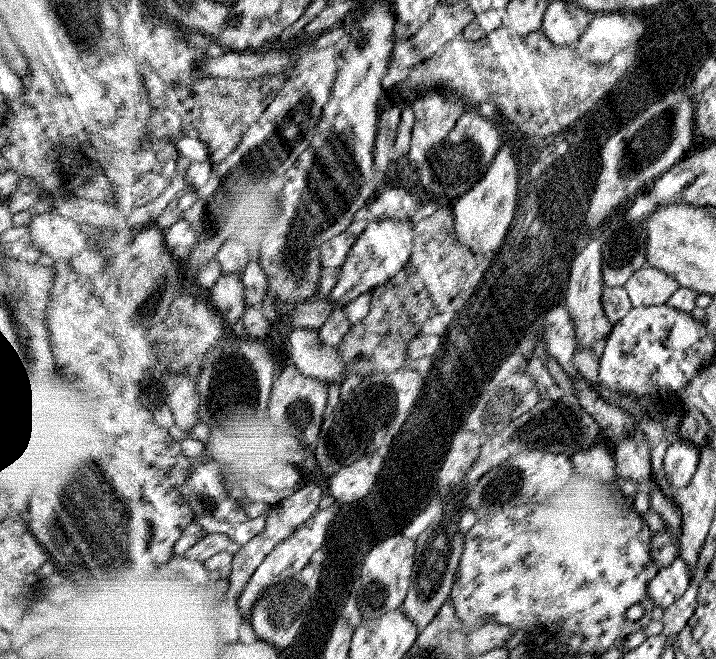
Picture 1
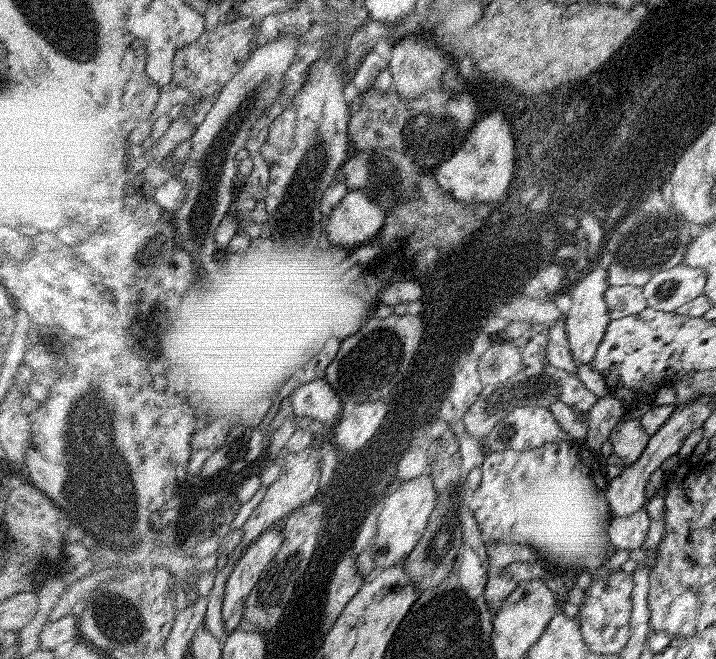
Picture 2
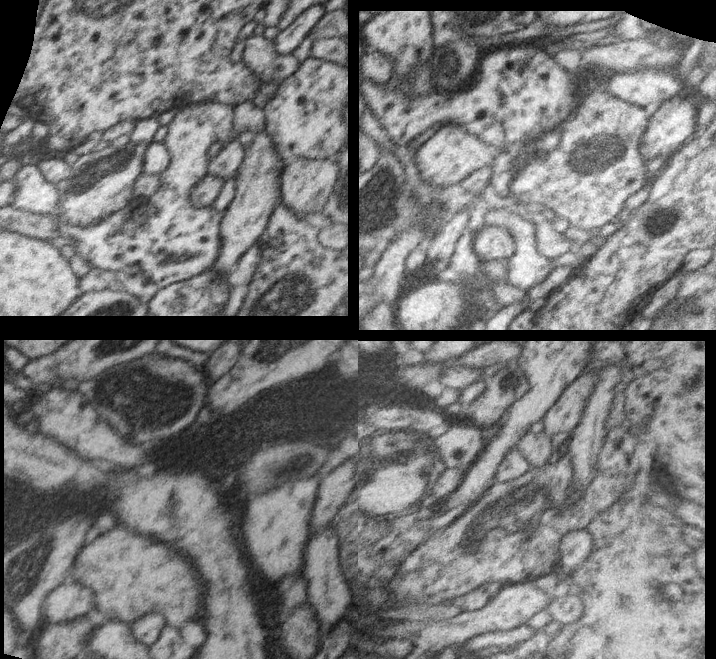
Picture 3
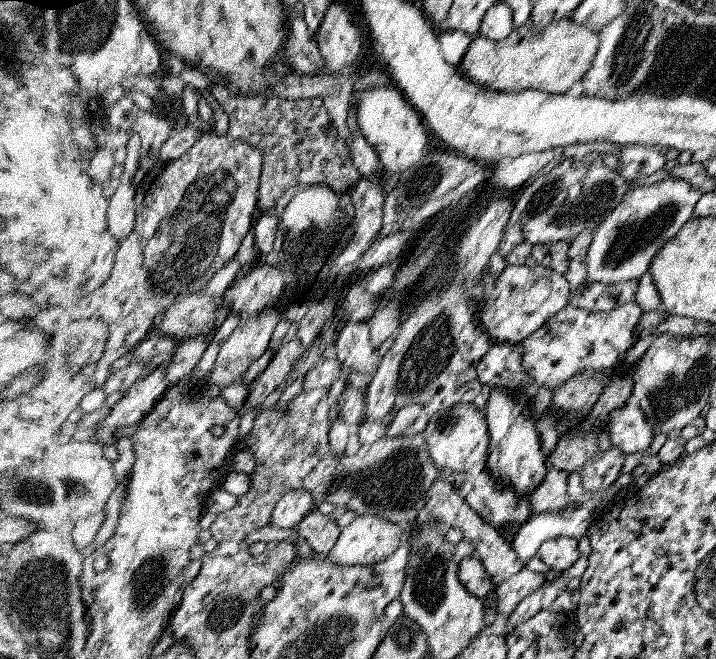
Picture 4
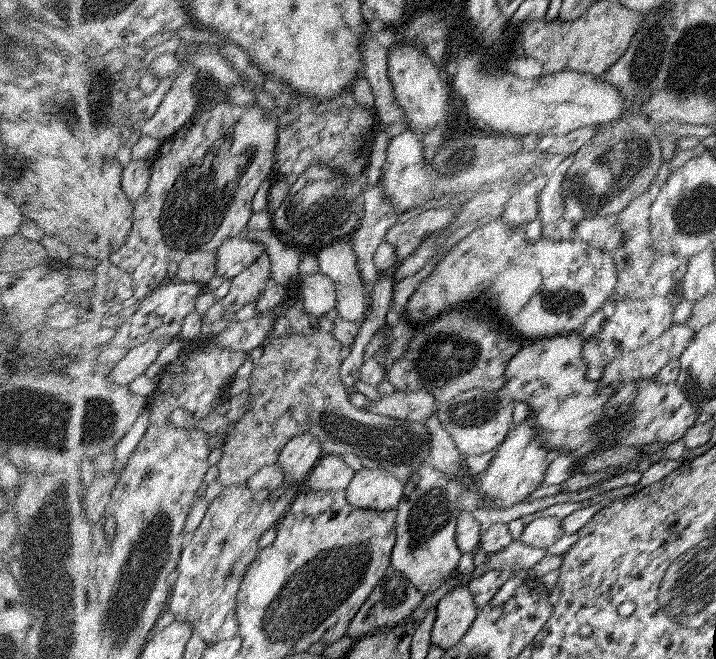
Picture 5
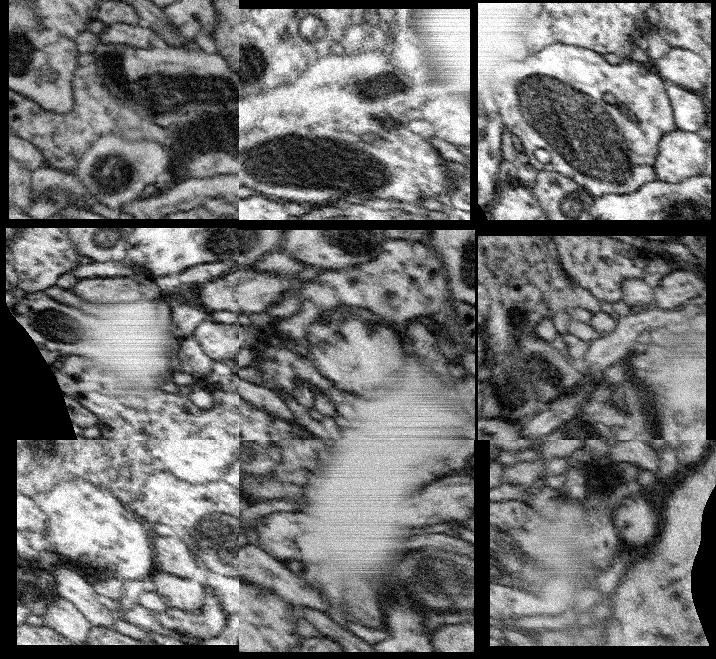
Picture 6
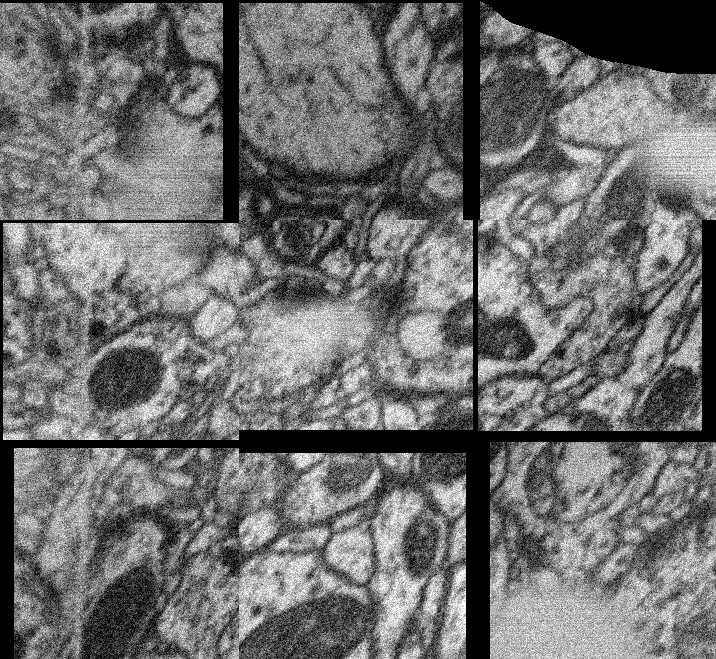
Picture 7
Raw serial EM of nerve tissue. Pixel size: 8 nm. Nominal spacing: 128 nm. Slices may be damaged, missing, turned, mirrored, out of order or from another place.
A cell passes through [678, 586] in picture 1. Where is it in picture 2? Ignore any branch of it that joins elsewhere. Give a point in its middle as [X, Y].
[625, 534]

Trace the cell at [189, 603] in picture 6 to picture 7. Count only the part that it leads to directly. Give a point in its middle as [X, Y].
[219, 315]

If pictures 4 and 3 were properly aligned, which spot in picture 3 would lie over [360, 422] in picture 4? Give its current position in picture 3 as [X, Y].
[406, 283]

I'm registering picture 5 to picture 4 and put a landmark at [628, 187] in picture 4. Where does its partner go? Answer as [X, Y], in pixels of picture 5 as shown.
[672, 169]

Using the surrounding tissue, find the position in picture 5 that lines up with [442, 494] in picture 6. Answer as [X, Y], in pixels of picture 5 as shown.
[402, 45]

